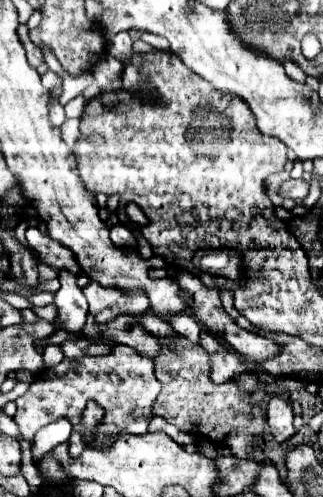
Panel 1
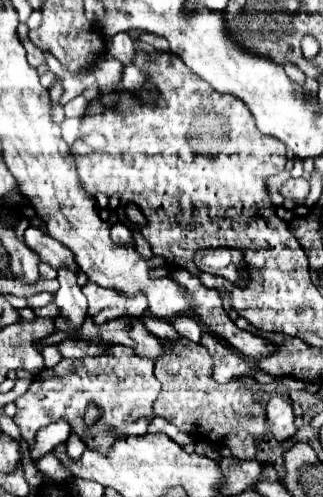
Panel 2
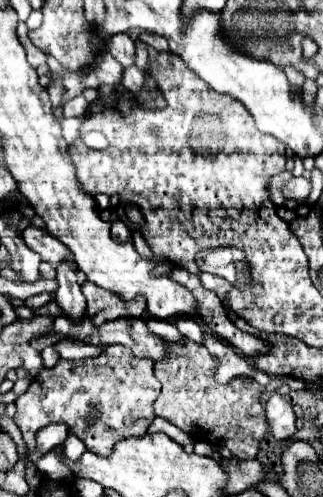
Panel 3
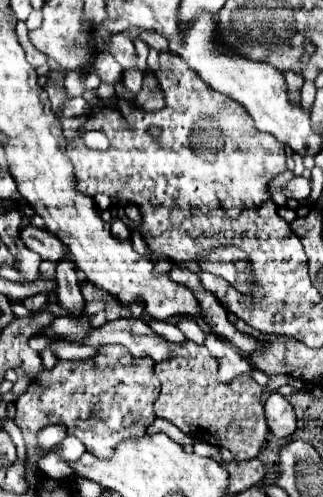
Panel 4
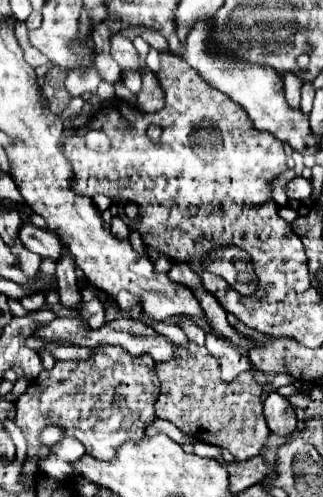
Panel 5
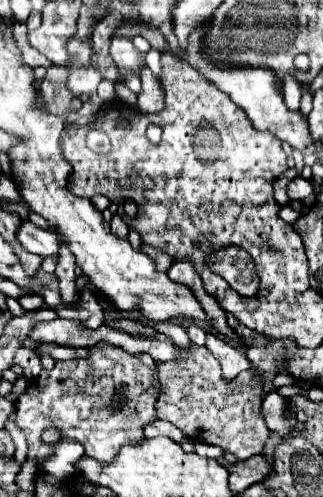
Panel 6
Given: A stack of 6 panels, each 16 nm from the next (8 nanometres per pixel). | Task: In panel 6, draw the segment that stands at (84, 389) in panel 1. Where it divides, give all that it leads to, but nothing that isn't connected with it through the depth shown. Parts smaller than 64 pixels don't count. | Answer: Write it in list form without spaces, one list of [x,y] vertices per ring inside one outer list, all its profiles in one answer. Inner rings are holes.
[[[98,344],[90,350],[90,356],[84,360],[56,360],[52,370],[42,370],[40,376],[32,382],[32,386],[18,398],[16,402],[16,424],[22,428],[26,442],[28,442],[28,458],[42,462],[50,456],[52,446],[40,444],[42,430],[54,426],[62,430],[62,436],[76,438],[84,444],[86,456],[94,456],[96,460],[110,462],[114,460],[120,444],[136,442],[140,436],[132,436],[130,432],[144,432],[144,426],[156,420],[154,404],[158,400],[158,376],[156,376],[156,362],[148,354],[132,356],[120,346]]]

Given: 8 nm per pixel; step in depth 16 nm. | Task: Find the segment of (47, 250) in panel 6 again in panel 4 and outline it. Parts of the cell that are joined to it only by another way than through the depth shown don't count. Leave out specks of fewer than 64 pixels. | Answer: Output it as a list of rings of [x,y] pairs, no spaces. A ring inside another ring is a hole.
[[[26,226],[22,232],[20,232],[20,238],[24,240],[24,244],[38,252],[42,256],[42,260],[50,260],[54,266],[64,260],[64,256],[72,258],[68,248],[64,248],[64,244],[60,244],[60,240],[56,240],[56,236],[52,236],[50,232],[46,230],[40,230],[36,226]]]

